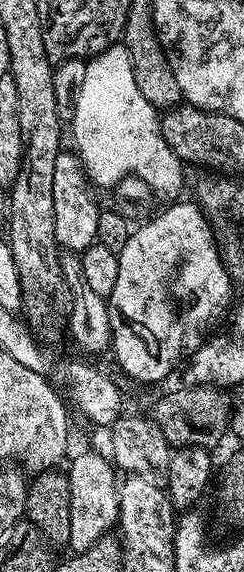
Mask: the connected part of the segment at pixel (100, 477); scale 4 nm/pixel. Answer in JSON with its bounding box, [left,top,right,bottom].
[68,451,118,552]

